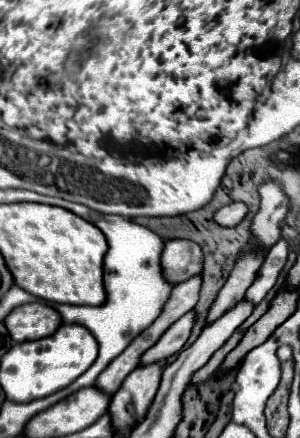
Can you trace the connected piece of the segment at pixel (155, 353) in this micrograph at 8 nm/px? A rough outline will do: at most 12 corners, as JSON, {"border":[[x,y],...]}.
{"border":[[186,313],[142,355],[140,365],[166,361],[190,337],[194,313]]}

